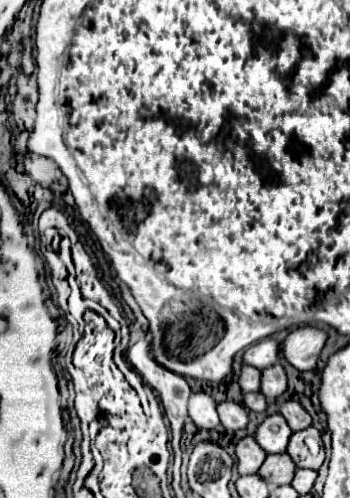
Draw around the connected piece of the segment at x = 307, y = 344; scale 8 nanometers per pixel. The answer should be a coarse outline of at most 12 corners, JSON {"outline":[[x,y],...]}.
{"outline":[[298,327],[284,341],[284,357],[298,371],[316,369],[326,331]]}

